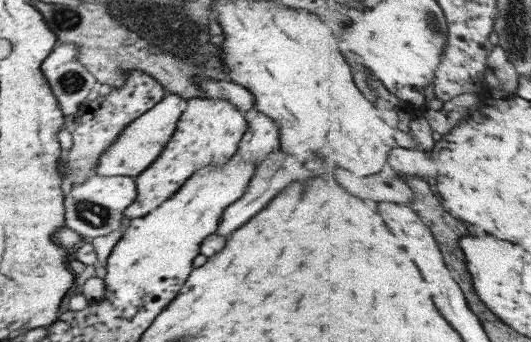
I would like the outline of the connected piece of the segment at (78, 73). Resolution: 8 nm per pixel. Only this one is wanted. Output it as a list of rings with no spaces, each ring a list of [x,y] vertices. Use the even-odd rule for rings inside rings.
[[[64,44],[56,45],[42,61],[42,75],[66,115],[76,114],[92,101],[98,87],[97,79],[77,59],[76,45]]]

